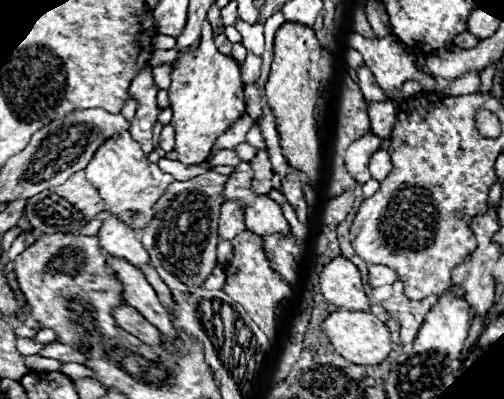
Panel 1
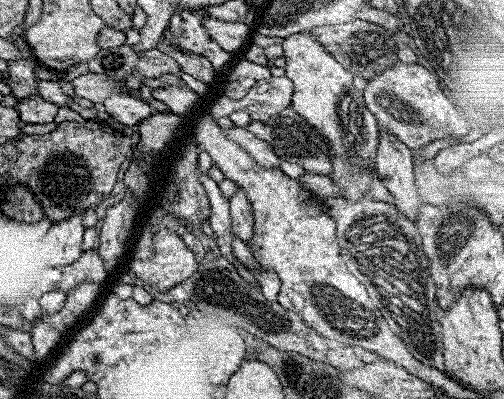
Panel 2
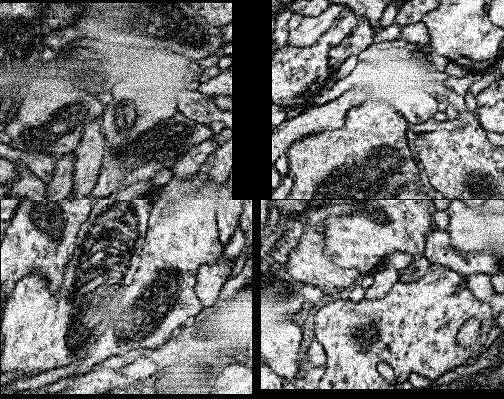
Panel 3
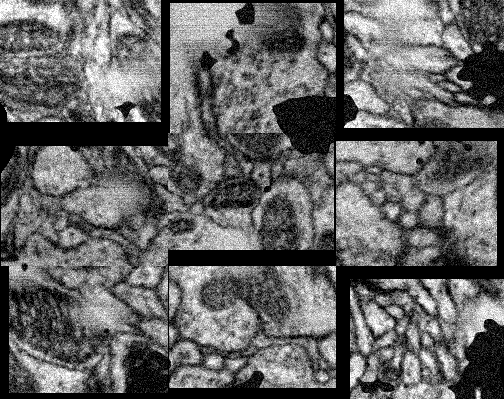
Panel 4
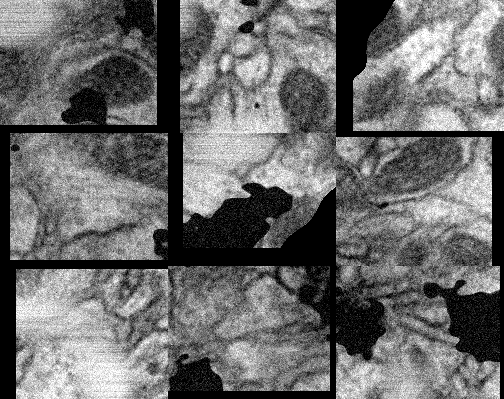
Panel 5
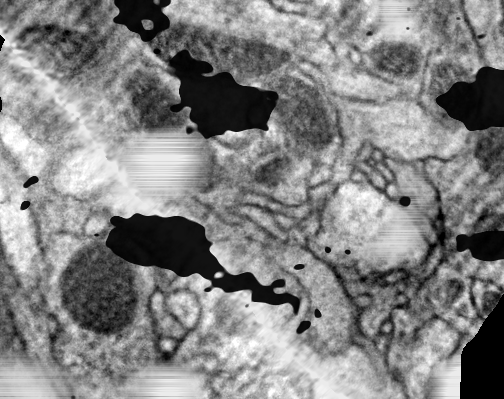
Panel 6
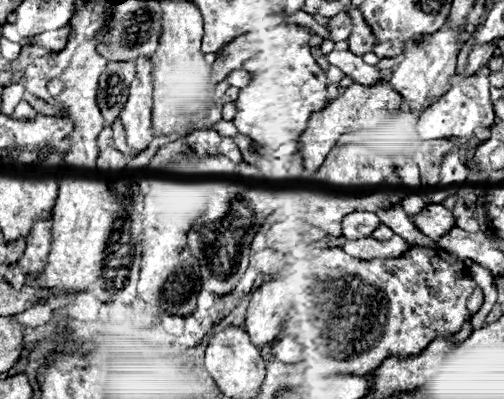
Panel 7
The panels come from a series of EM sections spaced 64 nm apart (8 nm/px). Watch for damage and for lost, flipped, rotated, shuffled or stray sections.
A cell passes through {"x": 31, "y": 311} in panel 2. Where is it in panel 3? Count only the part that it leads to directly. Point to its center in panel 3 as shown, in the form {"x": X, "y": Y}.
{"x": 502, "y": 284}

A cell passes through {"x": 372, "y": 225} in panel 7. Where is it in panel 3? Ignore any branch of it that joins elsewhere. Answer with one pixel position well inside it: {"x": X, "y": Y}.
{"x": 400, "y": 260}

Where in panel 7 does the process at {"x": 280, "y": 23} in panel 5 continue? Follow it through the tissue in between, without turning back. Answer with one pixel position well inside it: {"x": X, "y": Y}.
{"x": 415, "y": 203}

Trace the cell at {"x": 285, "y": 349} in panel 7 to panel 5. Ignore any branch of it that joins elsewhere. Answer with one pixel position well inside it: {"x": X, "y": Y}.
{"x": 487, "y": 92}

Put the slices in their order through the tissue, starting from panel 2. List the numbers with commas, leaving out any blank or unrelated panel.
2, 3, 4, 1, 5, 6, 7

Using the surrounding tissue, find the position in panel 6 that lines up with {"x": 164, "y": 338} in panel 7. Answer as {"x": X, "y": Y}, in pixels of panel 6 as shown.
{"x": 114, "y": 92}

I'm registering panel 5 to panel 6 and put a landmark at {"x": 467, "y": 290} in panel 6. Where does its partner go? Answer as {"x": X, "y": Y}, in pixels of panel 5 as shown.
{"x": 165, "y": 367}

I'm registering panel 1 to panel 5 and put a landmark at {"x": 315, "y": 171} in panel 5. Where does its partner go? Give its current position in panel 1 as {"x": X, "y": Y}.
{"x": 83, "y": 45}

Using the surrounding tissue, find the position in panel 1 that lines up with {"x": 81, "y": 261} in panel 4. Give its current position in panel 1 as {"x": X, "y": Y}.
{"x": 390, "y": 248}

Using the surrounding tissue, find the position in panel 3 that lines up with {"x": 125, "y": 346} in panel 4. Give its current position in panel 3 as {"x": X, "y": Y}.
{"x": 107, "y": 178}

